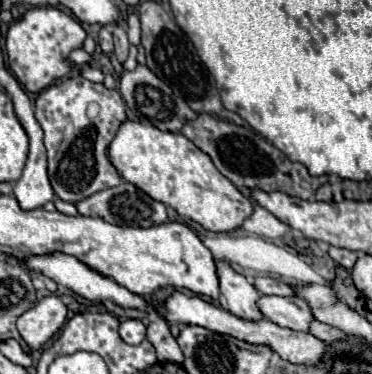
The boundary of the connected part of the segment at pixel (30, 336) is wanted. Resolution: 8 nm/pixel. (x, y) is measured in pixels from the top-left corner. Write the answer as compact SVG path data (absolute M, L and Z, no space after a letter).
M49 294L17 318L17 330L23 342L31 350L37 350L45 342L49 342L55 332L61 330L65 318L67 318L65 304L61 302L59 296Z

